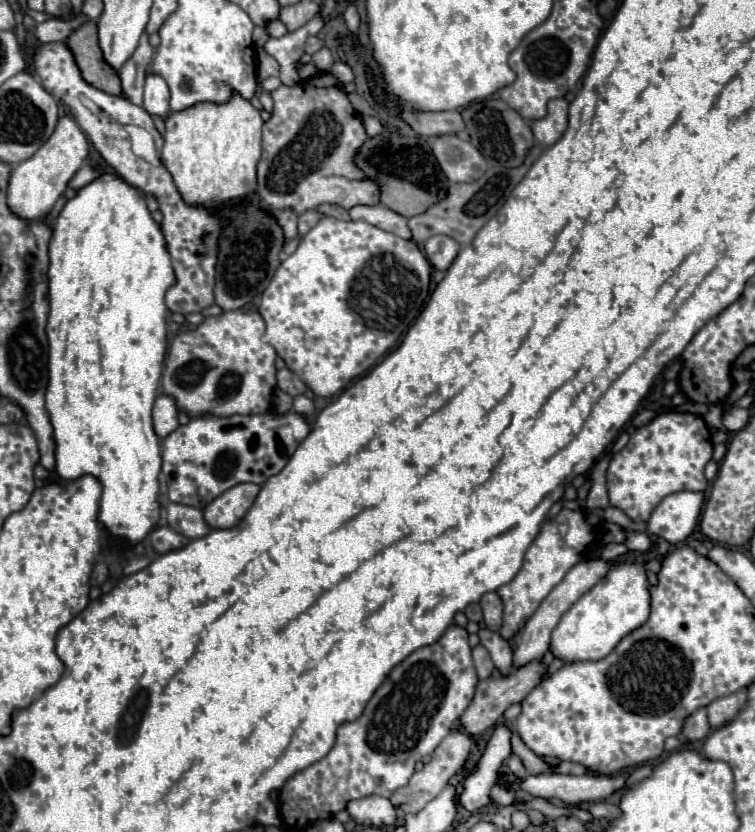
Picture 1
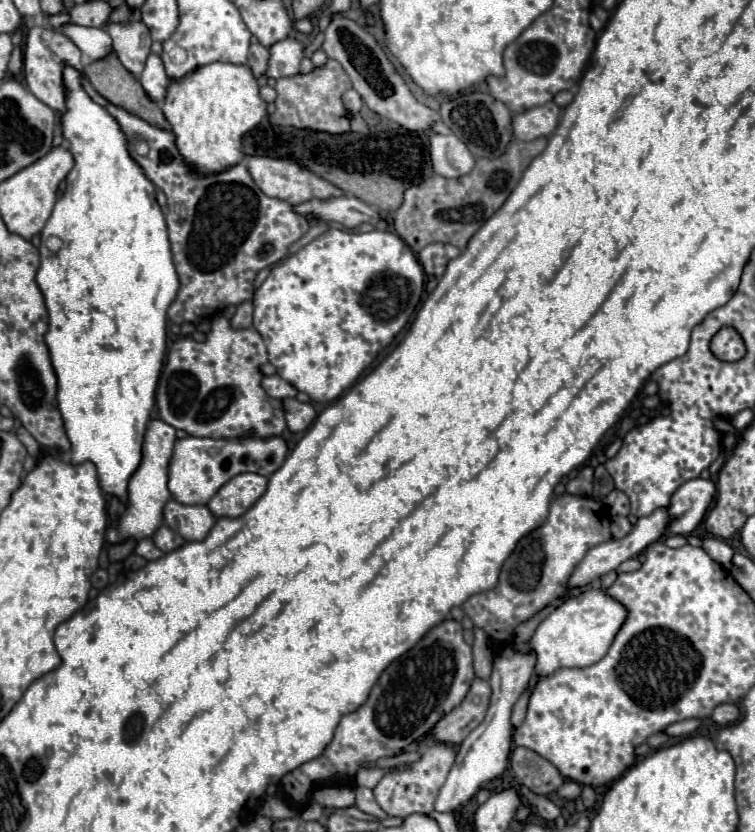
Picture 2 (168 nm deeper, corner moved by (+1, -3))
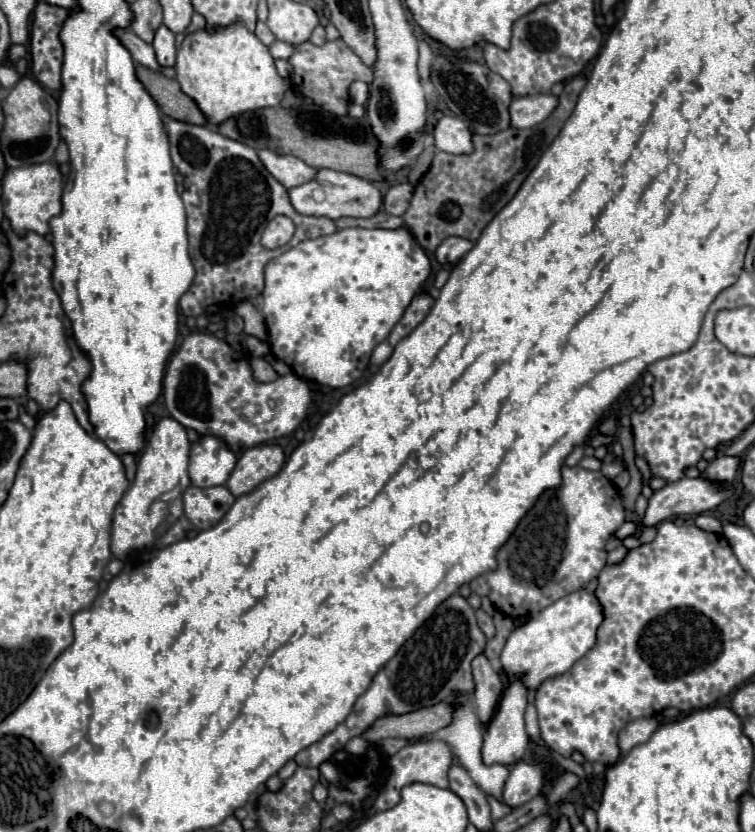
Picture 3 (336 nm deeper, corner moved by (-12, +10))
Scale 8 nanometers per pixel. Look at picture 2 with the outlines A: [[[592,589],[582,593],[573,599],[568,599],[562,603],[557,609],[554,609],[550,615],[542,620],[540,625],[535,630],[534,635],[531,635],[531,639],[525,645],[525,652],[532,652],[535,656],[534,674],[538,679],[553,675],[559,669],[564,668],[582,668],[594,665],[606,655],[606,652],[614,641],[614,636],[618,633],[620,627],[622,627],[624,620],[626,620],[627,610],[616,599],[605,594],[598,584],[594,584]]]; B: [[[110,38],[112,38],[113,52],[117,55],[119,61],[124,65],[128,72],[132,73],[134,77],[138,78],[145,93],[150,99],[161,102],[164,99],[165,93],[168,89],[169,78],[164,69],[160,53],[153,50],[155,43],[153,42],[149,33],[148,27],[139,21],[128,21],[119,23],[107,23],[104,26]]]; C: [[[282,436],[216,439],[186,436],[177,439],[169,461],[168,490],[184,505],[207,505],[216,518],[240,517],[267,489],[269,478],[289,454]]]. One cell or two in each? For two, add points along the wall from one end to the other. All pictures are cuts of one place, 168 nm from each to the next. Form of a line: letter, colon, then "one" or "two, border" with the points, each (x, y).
A: one
B: two, border (153, 50), (145, 59), (138, 77)
C: two, border (268, 478), (257, 472), (240, 472), (228, 480), (209, 499), (207, 504)

